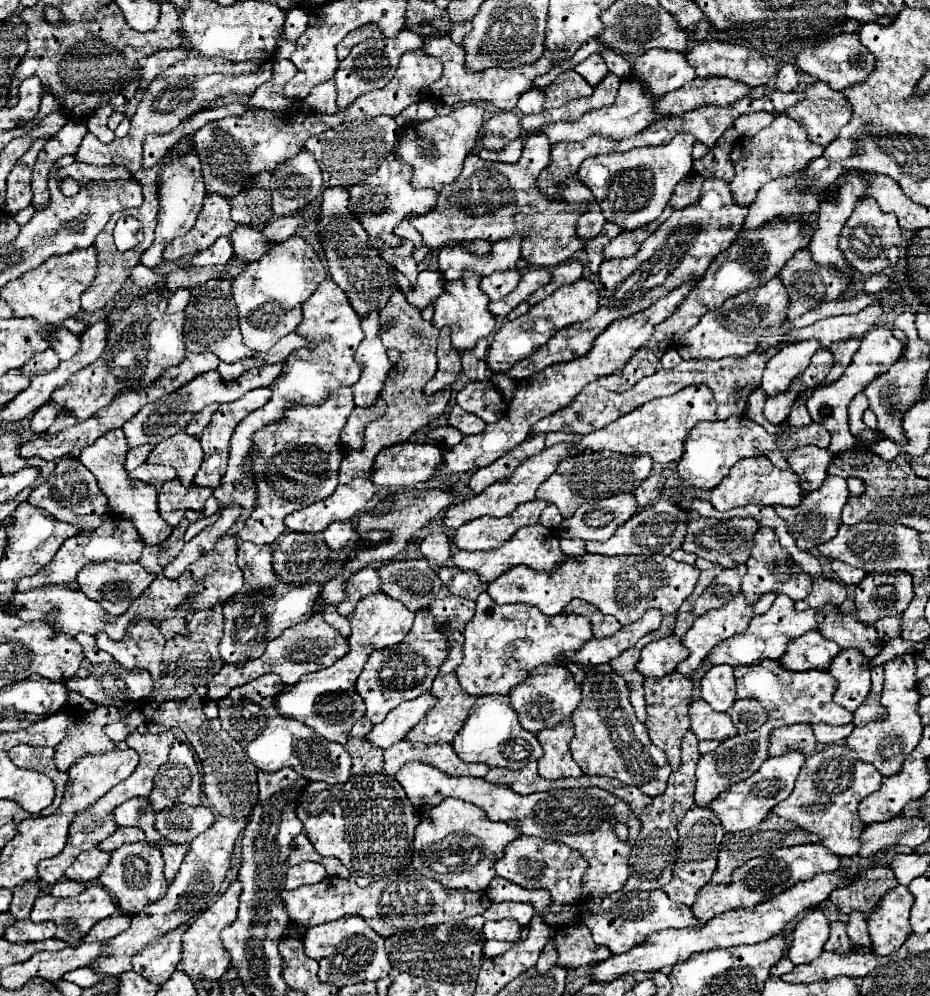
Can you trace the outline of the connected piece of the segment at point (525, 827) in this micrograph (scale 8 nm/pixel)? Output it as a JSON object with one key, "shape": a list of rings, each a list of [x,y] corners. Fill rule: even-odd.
{"shape":[[[407,762],[401,766],[393,778],[405,788],[407,798],[411,800],[417,812],[427,812],[435,808],[445,798],[459,798],[463,802],[471,802],[483,808],[489,814],[489,820],[497,822],[513,822],[521,834],[541,836],[547,840],[565,842],[571,848],[577,848],[589,862],[589,868],[583,876],[583,896],[587,902],[601,904],[605,896],[619,892],[625,886],[625,878],[629,877],[629,852],[633,842],[637,840],[641,830],[640,820],[635,818],[633,810],[621,798],[601,790],[601,788],[577,788],[577,790],[551,790],[537,792],[531,796],[513,794],[509,786],[493,786],[483,778],[473,776],[449,776],[441,770],[427,766],[423,762]],[[615,824],[625,824],[629,828],[629,840],[621,842],[613,828]],[[611,854],[611,858],[609,858]]]}

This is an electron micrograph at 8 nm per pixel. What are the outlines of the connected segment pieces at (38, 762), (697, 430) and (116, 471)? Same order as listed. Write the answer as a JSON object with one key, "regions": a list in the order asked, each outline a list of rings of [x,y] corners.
{"regions":[[[[15,746],[9,750],[9,756],[15,766],[35,770],[35,772],[45,772],[47,776],[53,776],[55,786],[61,790],[67,784],[67,774],[59,772],[53,766],[53,748],[33,748],[33,746]]],[[[733,416],[725,422],[699,422],[685,442],[685,452],[679,460],[677,470],[689,470],[689,478],[685,482],[699,490],[713,490],[721,484],[721,480],[729,474],[729,470],[743,458],[759,456],[761,452],[773,452],[773,450],[795,450],[801,446],[819,446],[829,448],[829,432],[823,424],[811,422],[803,428],[791,428],[783,434],[769,434],[765,428],[761,428],[757,422],[749,420],[747,416]]],[[[117,428],[117,430],[111,430],[109,434],[103,434],[97,442],[93,442],[93,446],[87,446],[85,450],[81,450],[79,460],[95,474],[101,492],[109,498],[109,510],[113,514],[119,514],[121,518],[133,522],[133,526],[139,530],[145,544],[149,544],[149,546],[161,544],[171,536],[173,526],[169,526],[159,516],[159,510],[157,510],[157,494],[159,492],[157,492],[157,488],[127,476],[127,470],[123,468],[127,450],[129,450],[129,446],[127,446],[125,434],[121,428]]]]}

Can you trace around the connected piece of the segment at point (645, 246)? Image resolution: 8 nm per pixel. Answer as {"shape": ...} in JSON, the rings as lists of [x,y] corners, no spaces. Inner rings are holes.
{"shape":[[[705,180],[701,198],[701,210],[675,210],[639,248],[633,258],[603,262],[599,268],[599,308],[587,322],[575,322],[557,330],[553,338],[541,348],[537,348],[529,358],[517,362],[513,370],[507,370],[505,376],[513,380],[523,380],[533,376],[535,372],[559,364],[581,358],[589,352],[593,340],[615,320],[637,314],[667,296],[671,290],[679,288],[683,282],[691,278],[701,278],[713,258],[731,246],[737,238],[743,220],[747,216],[747,208],[737,206],[733,200],[729,182],[725,180]]]}

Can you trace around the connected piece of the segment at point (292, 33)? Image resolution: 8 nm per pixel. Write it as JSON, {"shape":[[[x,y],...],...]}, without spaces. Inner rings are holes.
{"shape":[[[293,8],[287,12],[285,20],[285,36],[291,40],[297,40],[307,26],[307,12],[303,8]]]}

